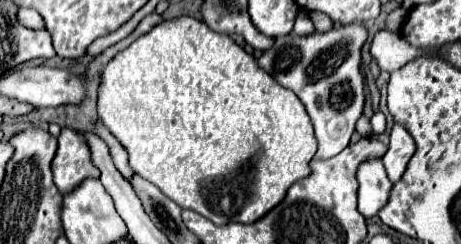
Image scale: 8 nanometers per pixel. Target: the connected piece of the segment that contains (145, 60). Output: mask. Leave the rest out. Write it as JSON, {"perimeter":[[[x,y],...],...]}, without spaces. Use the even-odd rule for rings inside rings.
{"perimeter":[[[179,17],[179,19],[171,19],[165,21],[157,27],[153,27],[147,35],[139,37],[137,41],[133,41],[125,51],[117,53],[107,67],[103,69],[103,81],[99,87],[99,101],[97,101],[97,111],[99,117],[103,121],[103,125],[115,135],[115,139],[127,149],[129,155],[129,165],[131,169],[141,175],[143,179],[151,181],[155,187],[161,189],[163,195],[167,195],[171,201],[179,203],[181,209],[191,209],[195,213],[201,213],[203,217],[207,217],[209,221],[213,221],[215,225],[223,225],[225,217],[221,213],[215,213],[209,205],[207,205],[207,191],[213,189],[217,183],[221,183],[227,175],[231,173],[245,173],[247,175],[247,199],[243,203],[243,207],[239,209],[239,213],[235,215],[235,221],[239,223],[253,223],[255,219],[265,217],[275,205],[279,205],[287,193],[287,189],[297,183],[299,179],[305,179],[311,169],[309,169],[309,161],[313,159],[315,151],[317,151],[317,141],[313,135],[313,125],[309,115],[303,109],[303,103],[299,101],[299,97],[295,97],[295,93],[291,89],[281,87],[269,73],[265,73],[253,55],[247,55],[229,35],[221,35],[213,29],[209,29],[203,21],[197,21],[193,17]]]}

